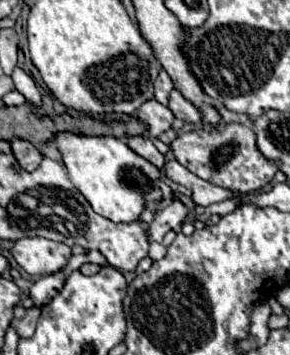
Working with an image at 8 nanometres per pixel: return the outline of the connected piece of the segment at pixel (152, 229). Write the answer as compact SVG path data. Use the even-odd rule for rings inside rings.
M175 200L173 204L169 204L167 208L159 210L153 218L153 222L149 224L149 228L145 230L147 238L149 240L155 240L155 242L161 242L165 232L169 230L175 230L175 232L181 232L181 224L187 216L187 206L179 200Z

